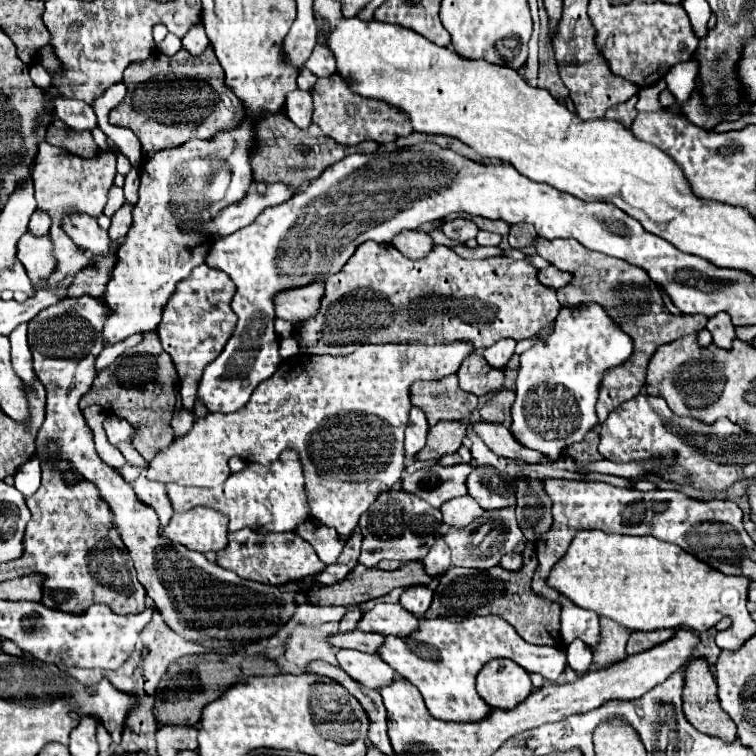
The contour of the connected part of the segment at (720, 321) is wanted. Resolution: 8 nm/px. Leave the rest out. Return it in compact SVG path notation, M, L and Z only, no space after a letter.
M717 313L715 317L711 317L707 321L707 329L711 331L713 335L713 343L721 349L727 349L733 345L733 339L735 339L735 327L729 319L727 313Z

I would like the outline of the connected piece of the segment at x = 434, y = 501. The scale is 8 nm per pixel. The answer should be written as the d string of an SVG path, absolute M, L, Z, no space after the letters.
M439 463L423 467L403 481L403 491L425 499L433 507L441 507L445 501L467 495L465 479L473 471L473 465L443 467Z

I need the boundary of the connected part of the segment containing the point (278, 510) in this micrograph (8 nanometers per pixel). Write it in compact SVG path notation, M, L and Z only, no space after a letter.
M285 449L279 455L279 459L269 465L247 463L245 469L231 473L229 479L215 489L183 487L169 483L167 495L177 513L185 513L197 505L207 505L215 511L225 513L229 517L229 531L239 531L245 527L257 531L259 535L295 531L297 525L301 525L311 517L305 487L303 487L303 467L297 451L293 449Z

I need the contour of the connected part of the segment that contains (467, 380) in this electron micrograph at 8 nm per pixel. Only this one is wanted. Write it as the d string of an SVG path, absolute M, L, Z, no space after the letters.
M473 353L463 359L457 377L459 387L477 397L493 395L499 389L503 389L503 371L489 367L479 353Z

